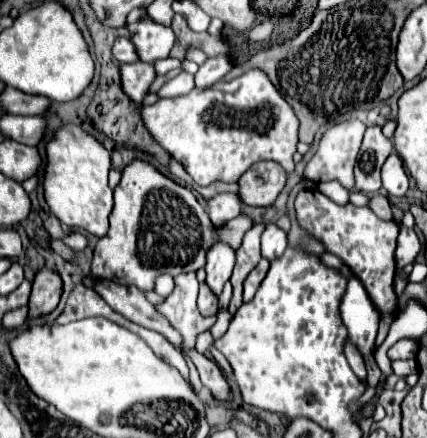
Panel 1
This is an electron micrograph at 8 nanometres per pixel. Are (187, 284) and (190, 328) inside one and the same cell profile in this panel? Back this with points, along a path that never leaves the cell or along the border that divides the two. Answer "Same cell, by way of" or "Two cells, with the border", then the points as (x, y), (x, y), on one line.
Same cell, by way of (187, 306)

